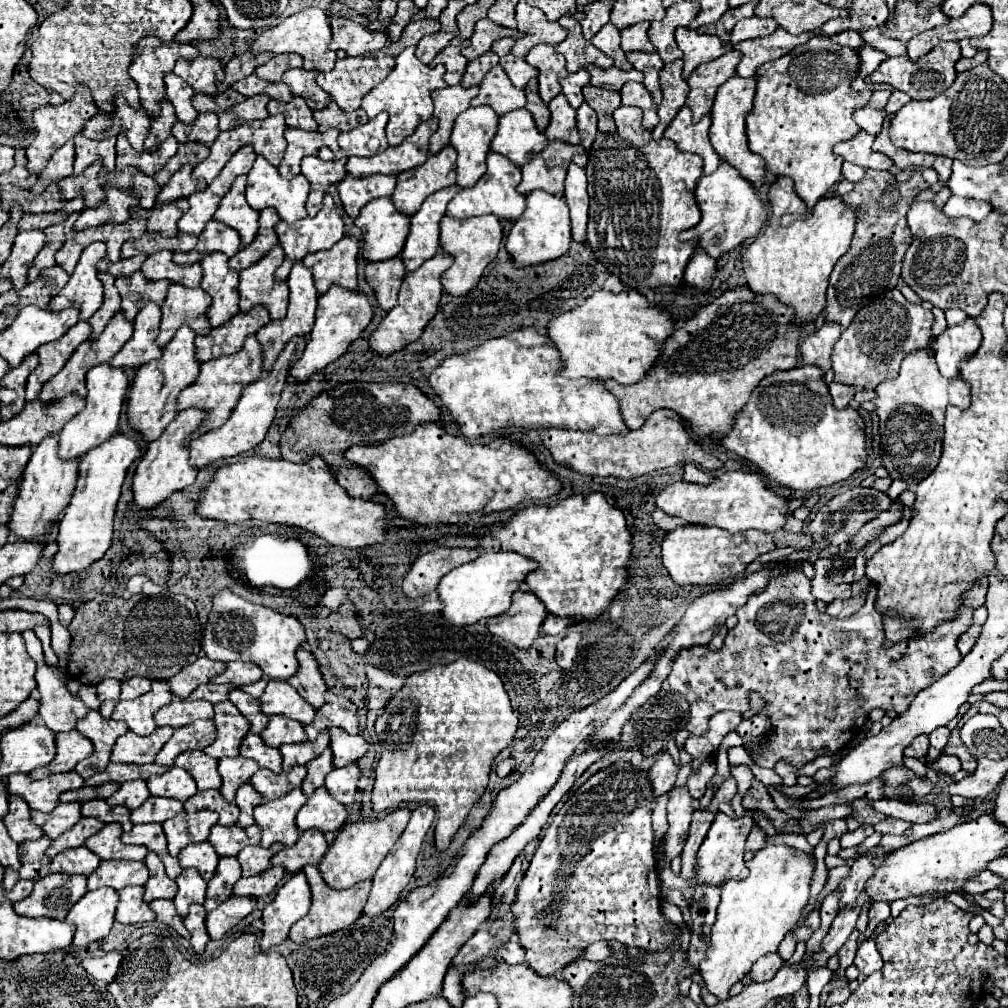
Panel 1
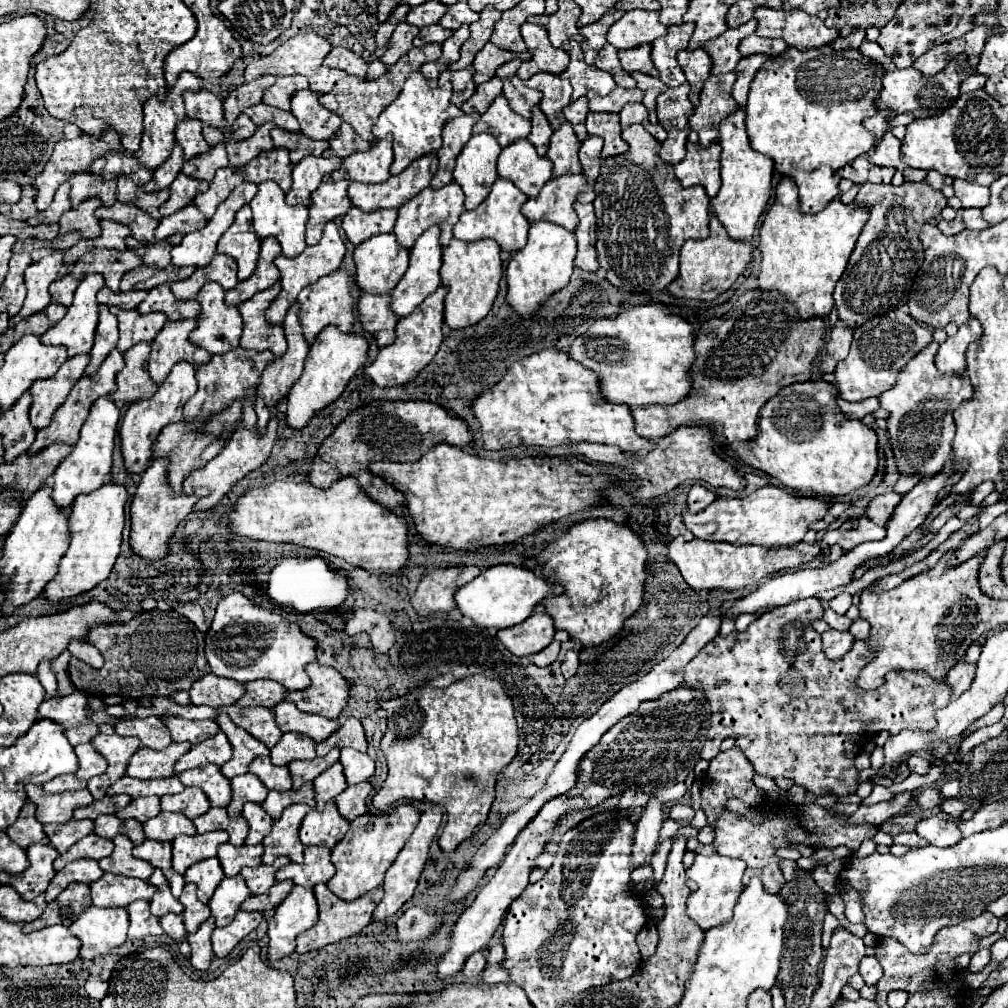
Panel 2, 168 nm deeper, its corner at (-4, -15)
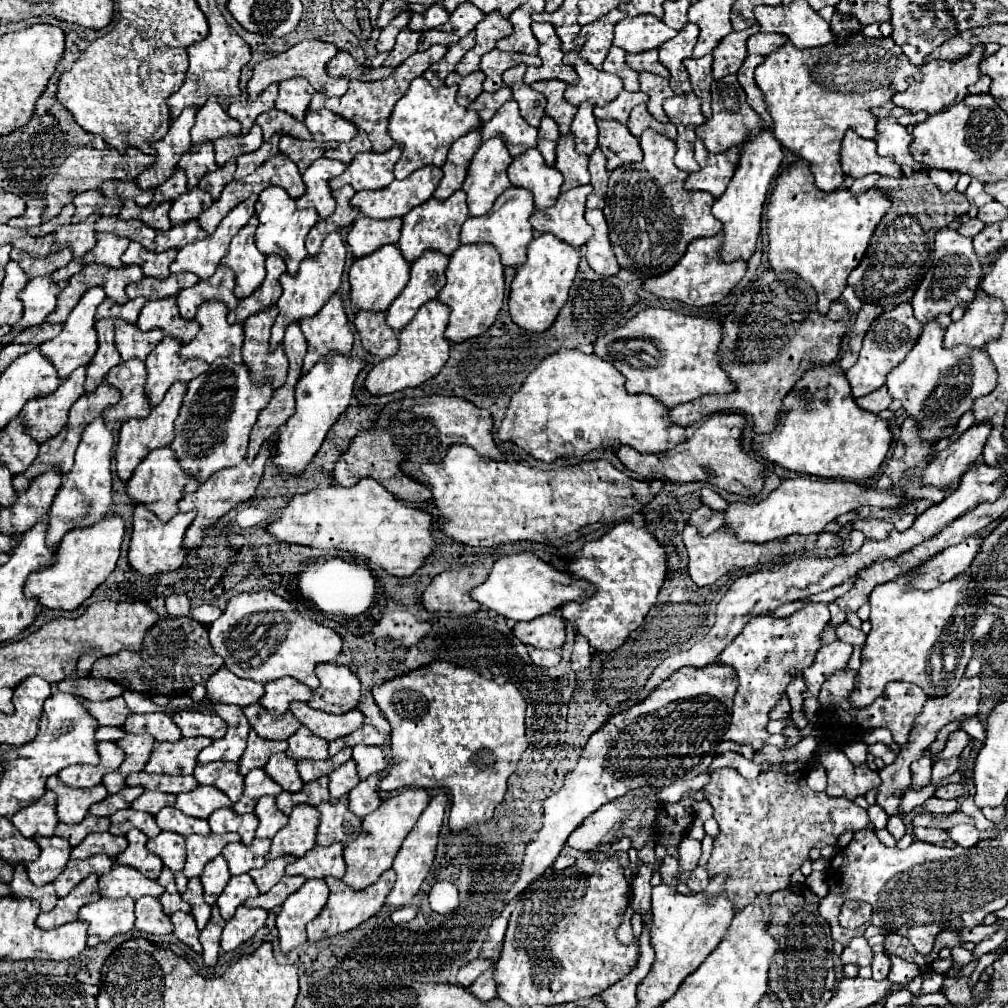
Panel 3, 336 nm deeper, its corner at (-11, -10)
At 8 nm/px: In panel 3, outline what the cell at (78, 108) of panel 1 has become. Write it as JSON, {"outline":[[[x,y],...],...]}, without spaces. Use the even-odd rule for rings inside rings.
{"outline":[[[81,146],[77,148],[57,170],[57,176],[49,182],[47,186],[47,208],[45,208],[45,218],[53,218],[61,212],[61,208],[65,204],[71,204],[73,198],[81,192],[87,190],[97,190],[101,188],[103,182],[107,180],[121,180],[121,182],[131,182],[137,180],[137,176],[141,174],[141,170],[145,170],[145,166],[149,166],[149,162],[153,162],[153,156],[145,156],[143,152],[129,148],[125,154],[121,154],[119,150],[113,148],[105,148],[105,150],[95,150],[89,146]]]}

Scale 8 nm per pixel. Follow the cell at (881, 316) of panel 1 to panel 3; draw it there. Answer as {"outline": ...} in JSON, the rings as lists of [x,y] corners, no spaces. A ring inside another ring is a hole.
{"outline":[[[899,304],[893,310],[883,312],[869,328],[863,340],[863,348],[859,352],[859,360],[853,368],[847,370],[847,380],[851,384],[851,392],[855,398],[865,396],[877,388],[881,388],[887,380],[887,374],[907,356],[921,334],[921,322],[915,320],[911,304]]]}

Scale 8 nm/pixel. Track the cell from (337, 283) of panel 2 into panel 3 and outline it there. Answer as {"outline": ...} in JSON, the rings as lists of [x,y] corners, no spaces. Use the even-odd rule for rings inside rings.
{"outline":[[[335,294],[329,302],[313,316],[299,322],[301,332],[307,340],[307,356],[303,360],[303,372],[311,370],[329,352],[349,354],[353,346],[353,334],[347,326],[347,316],[341,298]]]}

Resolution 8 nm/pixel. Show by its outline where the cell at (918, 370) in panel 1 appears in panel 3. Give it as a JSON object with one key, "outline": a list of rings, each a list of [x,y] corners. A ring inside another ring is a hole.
{"outline":[[[937,320],[923,324],[913,350],[887,376],[889,394],[903,402],[909,416],[917,418],[927,440],[939,436],[949,422],[957,422],[963,412],[973,406],[975,398],[989,394],[997,384],[997,372],[983,348],[971,350],[969,346],[955,346],[953,350],[947,350],[943,348],[943,334],[945,330]]]}

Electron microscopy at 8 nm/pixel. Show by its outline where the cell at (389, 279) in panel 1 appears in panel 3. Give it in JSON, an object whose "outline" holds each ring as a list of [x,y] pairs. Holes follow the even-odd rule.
{"outline":[[[361,310],[355,316],[355,328],[361,336],[363,348],[379,360],[385,360],[399,350],[397,334],[387,326],[385,314]]]}

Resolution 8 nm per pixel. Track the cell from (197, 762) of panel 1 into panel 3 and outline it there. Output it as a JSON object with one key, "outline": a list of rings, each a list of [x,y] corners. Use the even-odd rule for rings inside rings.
{"outline":[[[211,762],[197,766],[193,776],[199,784],[215,786],[229,796],[231,802],[237,802],[243,794],[243,776],[239,774],[239,764],[233,762]]]}

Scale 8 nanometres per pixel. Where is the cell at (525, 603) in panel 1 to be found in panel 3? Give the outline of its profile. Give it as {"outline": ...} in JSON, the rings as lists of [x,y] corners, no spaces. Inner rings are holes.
{"outline":[[[545,614],[531,622],[517,622],[513,634],[527,646],[555,650],[565,644],[565,622],[555,614]]]}

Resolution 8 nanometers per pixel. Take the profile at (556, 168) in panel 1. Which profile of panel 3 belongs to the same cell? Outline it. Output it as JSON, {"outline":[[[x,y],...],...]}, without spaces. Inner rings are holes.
{"outline":[[[585,184],[559,194],[555,206],[533,212],[533,230],[539,234],[553,234],[557,240],[581,248],[593,236],[593,228],[583,218],[585,198],[591,194],[591,190],[591,184]]]}

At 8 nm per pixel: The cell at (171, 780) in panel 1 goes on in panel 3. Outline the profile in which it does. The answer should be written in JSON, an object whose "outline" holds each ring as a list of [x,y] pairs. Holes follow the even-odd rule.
{"outline":[[[197,786],[193,792],[177,794],[177,804],[181,812],[193,818],[209,818],[217,808],[229,808],[231,802],[213,786]]]}

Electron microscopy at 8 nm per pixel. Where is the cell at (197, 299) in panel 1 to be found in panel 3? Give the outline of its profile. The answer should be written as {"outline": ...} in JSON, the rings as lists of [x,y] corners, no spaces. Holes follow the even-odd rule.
{"outline":[[[163,338],[163,342],[145,360],[145,368],[149,374],[145,394],[149,394],[149,402],[153,402],[153,408],[163,400],[173,382],[191,382],[193,378],[209,370],[209,364],[201,360],[183,362],[179,350],[181,344],[177,340]]]}

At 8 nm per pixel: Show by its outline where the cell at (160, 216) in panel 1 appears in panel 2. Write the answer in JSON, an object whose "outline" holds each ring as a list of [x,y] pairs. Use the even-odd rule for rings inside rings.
{"outline":[[[172,235],[170,239],[162,239],[156,243],[150,243],[144,247],[144,263],[146,265],[156,265],[156,267],[166,267],[170,265],[170,251],[174,245],[178,245],[182,235]]]}

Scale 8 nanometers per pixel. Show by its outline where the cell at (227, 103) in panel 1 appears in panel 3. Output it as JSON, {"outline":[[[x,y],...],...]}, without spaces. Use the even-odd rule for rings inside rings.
{"outline":[[[257,124],[251,128],[251,132],[247,136],[219,138],[215,142],[215,162],[217,162],[217,166],[225,166],[225,162],[229,162],[229,160],[257,150],[261,146],[261,142],[263,142],[263,134]]]}

